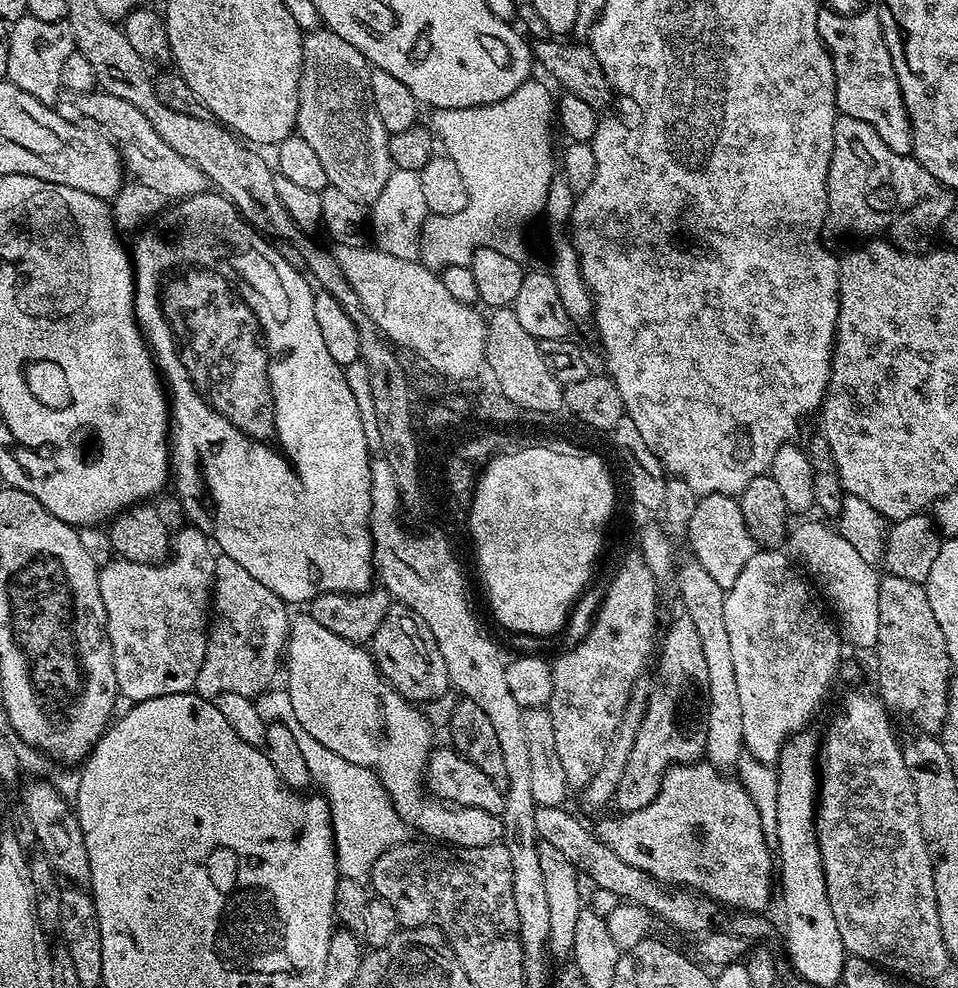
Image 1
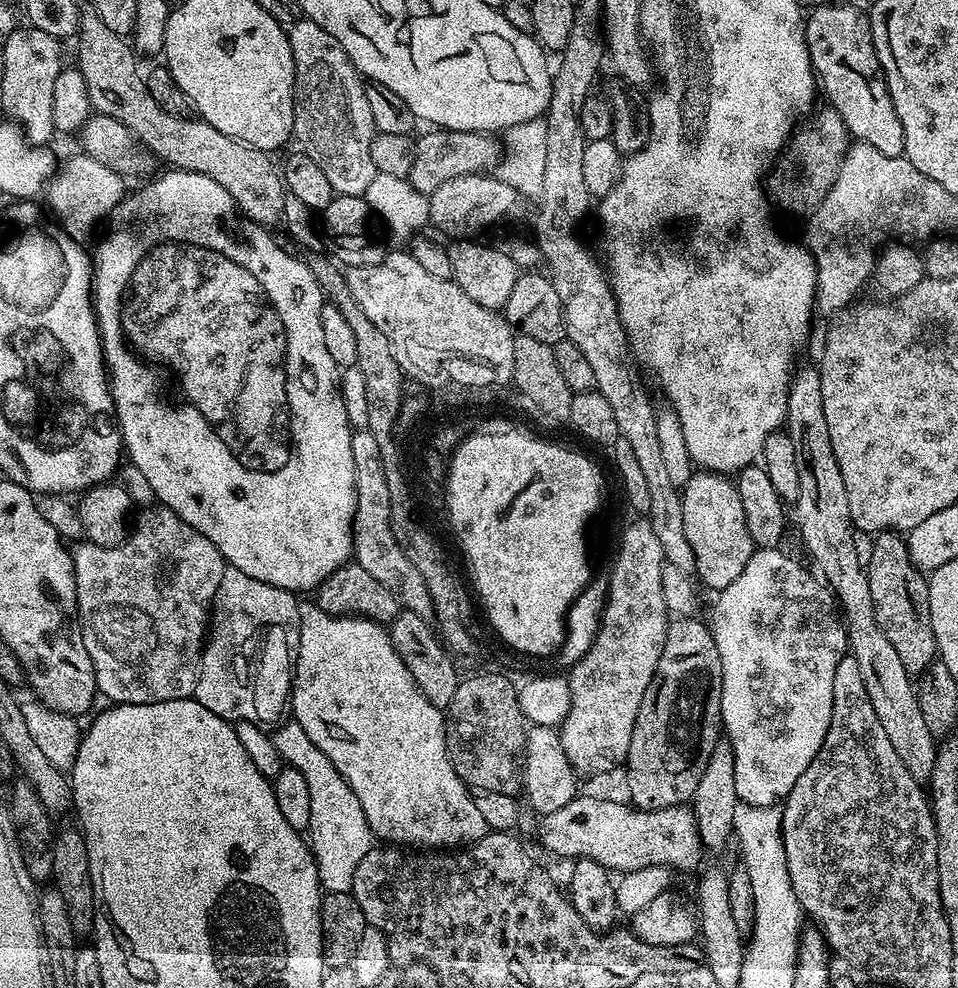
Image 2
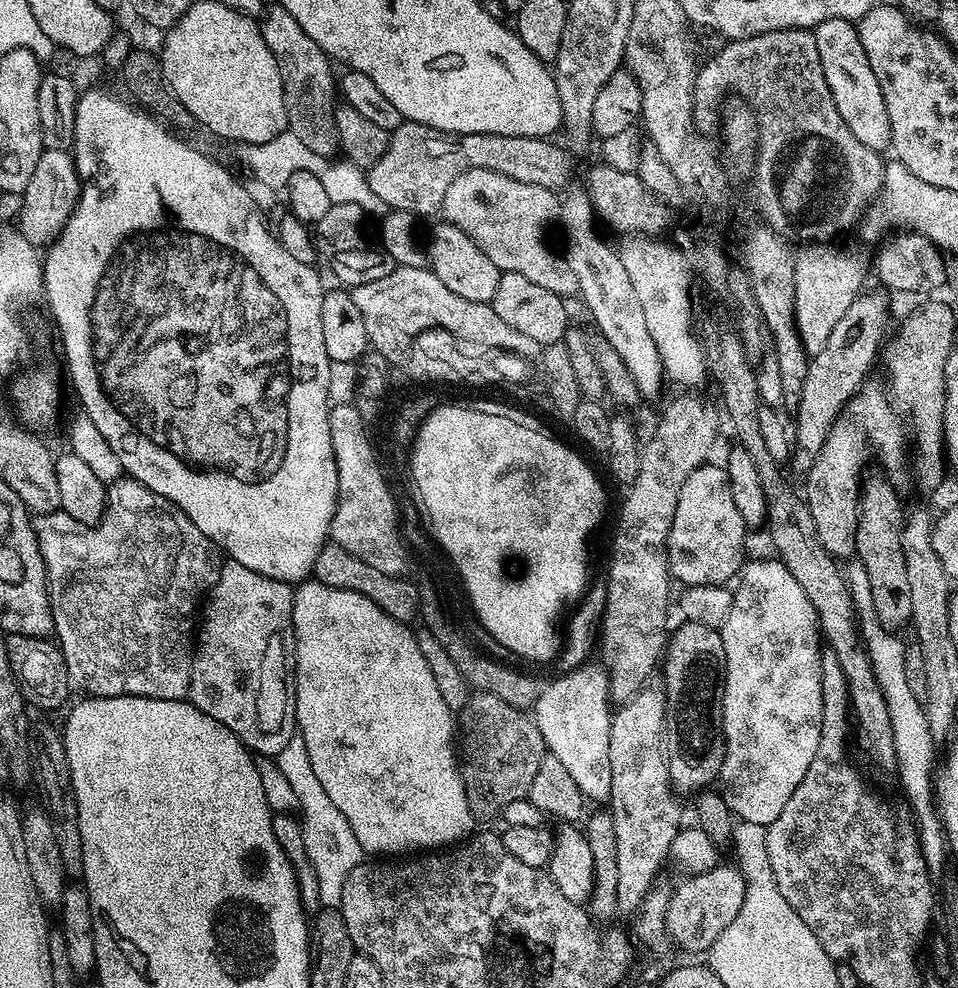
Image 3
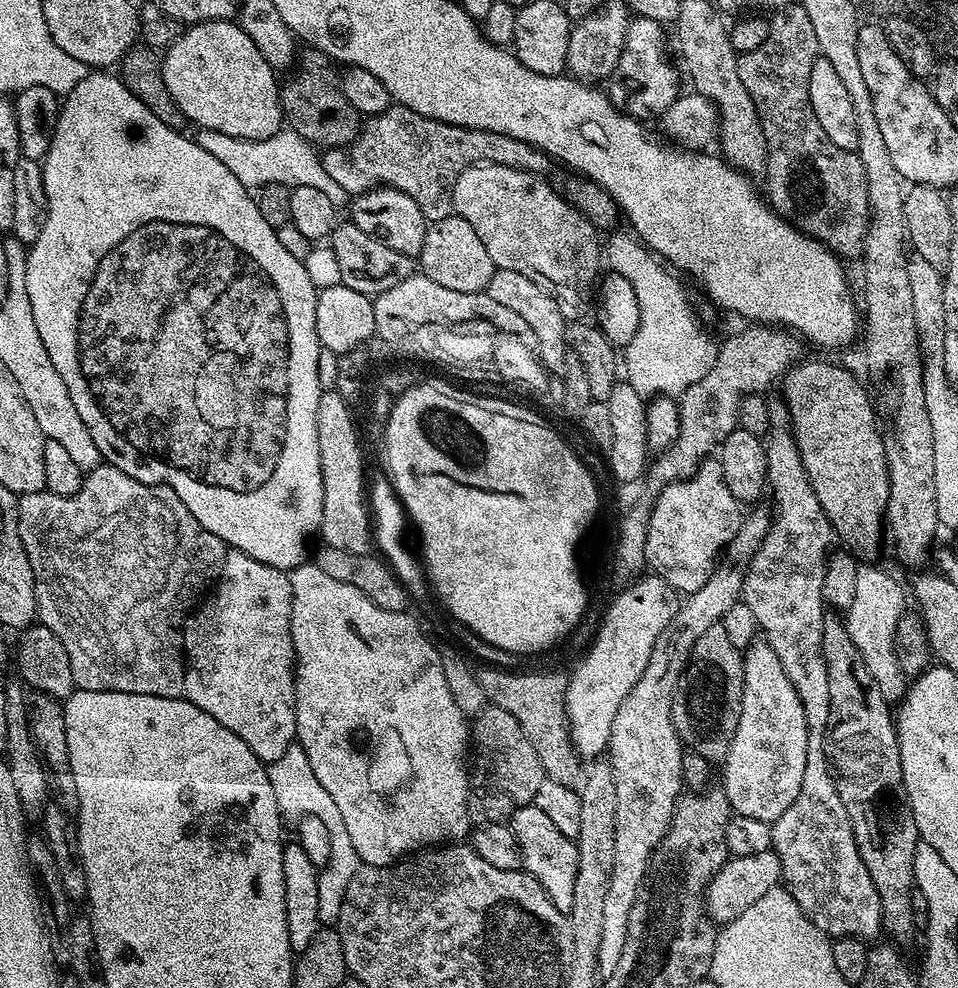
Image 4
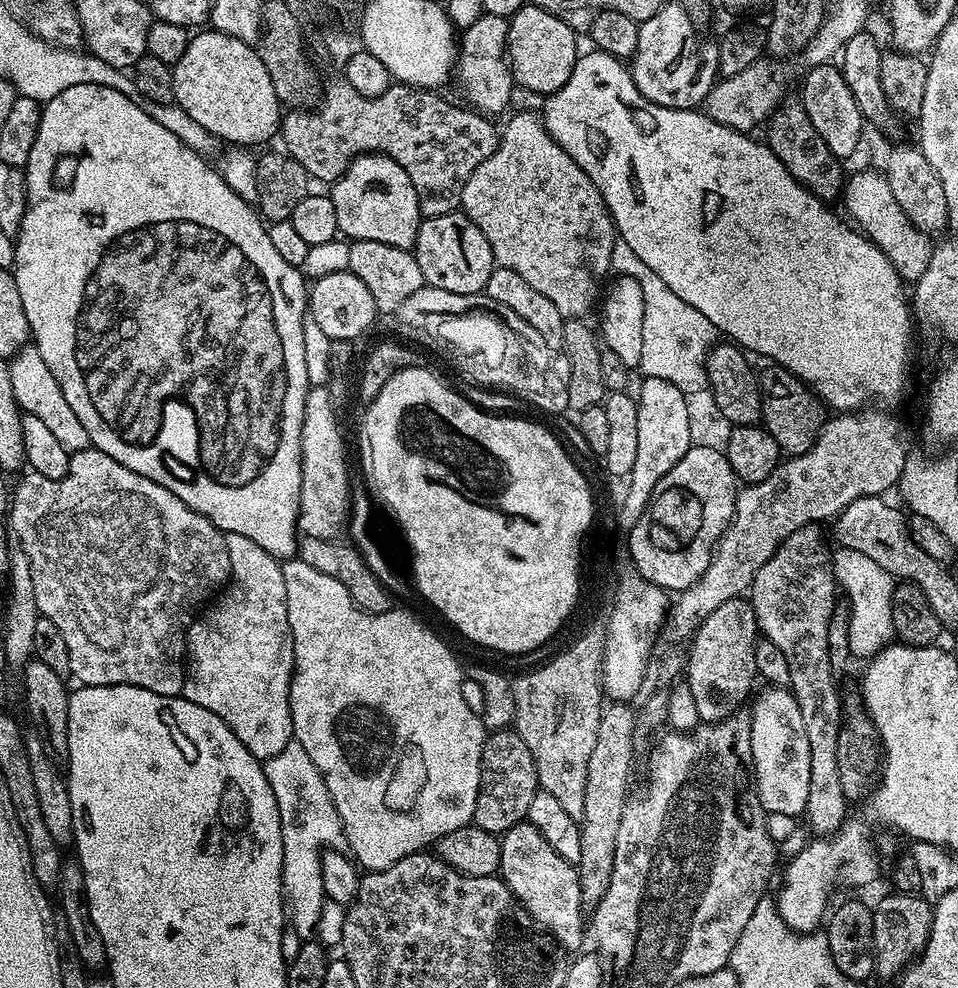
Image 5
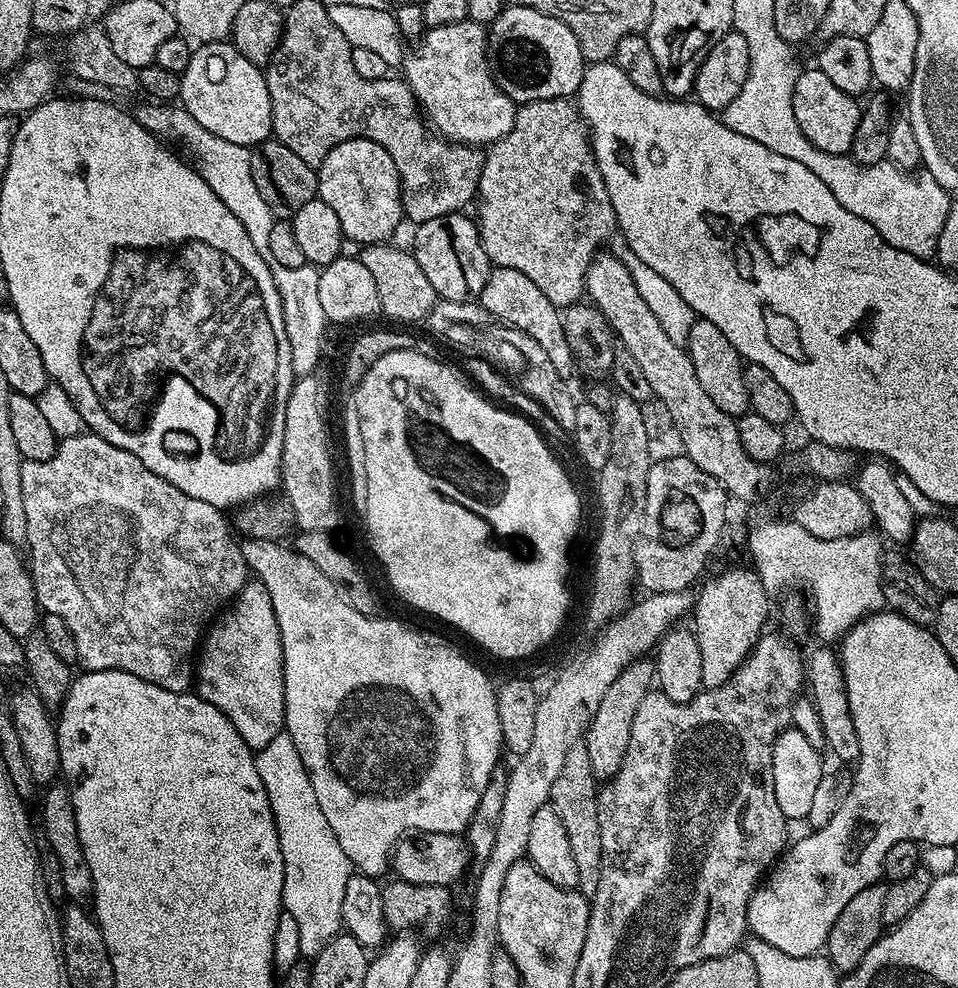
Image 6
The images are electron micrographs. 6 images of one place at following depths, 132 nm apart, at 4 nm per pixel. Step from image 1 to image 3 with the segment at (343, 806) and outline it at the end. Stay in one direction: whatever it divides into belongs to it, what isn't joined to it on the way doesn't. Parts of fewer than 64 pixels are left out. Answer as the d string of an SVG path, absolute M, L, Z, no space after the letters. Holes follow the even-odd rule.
M300 735L290 738L286 746L274 757L278 770L289 780L294 794L298 794L298 819L302 826L302 838L306 842L306 854L318 874L318 894L320 903L325 908L339 909L342 902L342 886L346 878L350 878L350 870L354 870L365 859L364 847L354 838L354 830L350 830L350 822L346 822L346 814L330 802L326 790L322 790L322 782L314 774L314 766L310 766L310 754L306 754L306 742Z

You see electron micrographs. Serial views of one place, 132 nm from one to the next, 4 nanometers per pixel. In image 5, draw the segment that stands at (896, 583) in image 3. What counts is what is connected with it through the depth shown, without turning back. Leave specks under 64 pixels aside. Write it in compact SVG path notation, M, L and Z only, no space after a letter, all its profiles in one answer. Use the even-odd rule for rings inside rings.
M781 364L764 367L768 368L761 367L758 372L762 398L762 426L772 435L774 442L778 442L781 453L788 456L802 454L810 450L810 446L816 441L816 435L820 433L821 426L824 425L825 405L808 385L802 383L794 374L790 374L790 370L786 370Z

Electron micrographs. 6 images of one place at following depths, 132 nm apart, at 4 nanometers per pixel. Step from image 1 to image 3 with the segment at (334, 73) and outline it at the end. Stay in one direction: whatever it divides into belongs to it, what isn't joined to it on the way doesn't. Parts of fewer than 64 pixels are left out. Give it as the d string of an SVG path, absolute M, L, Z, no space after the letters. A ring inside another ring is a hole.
M279 2L267 5L260 33L262 38L266 38L266 46L270 46L270 54L274 54L282 74L288 115L287 131L298 134L298 138L302 138L302 142L310 146L314 154L335 157L338 152L334 119L338 107L338 80L335 75L332 77L333 61L324 53L322 46L318 46L318 42L314 42L314 38L310 38L310 34L306 34L306 30L302 30L302 26L298 26L290 14L286 14Z

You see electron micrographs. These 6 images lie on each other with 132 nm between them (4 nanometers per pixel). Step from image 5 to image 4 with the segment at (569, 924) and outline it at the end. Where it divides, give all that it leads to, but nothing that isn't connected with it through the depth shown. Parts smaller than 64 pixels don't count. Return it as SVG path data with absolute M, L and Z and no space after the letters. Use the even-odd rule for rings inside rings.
M536 803L522 806L513 813L510 827L516 844L520 848L520 862L523 871L530 873L536 881L546 890L550 902L558 906L566 914L574 906L574 878L578 878L578 850L575 840L566 838L558 826L547 814L538 810Z

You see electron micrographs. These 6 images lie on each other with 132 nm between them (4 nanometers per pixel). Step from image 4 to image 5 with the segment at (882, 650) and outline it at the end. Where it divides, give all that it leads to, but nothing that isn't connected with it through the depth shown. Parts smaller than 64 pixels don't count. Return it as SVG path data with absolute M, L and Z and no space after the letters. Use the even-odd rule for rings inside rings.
M837 547L832 552L832 573L836 575L839 591L848 595L846 607L849 611L850 650L853 657L871 658L893 643L894 614L892 613L892 589L894 578L874 558L858 554L858 550Z

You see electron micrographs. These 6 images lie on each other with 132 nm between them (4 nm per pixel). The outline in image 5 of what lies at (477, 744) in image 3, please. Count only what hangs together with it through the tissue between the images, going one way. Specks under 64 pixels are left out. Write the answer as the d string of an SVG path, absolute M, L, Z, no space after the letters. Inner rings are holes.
M513 729L493 731L484 741L482 774L472 815L473 823L488 833L503 835L510 826L521 823L527 817L534 794L539 790L537 767L526 742Z

